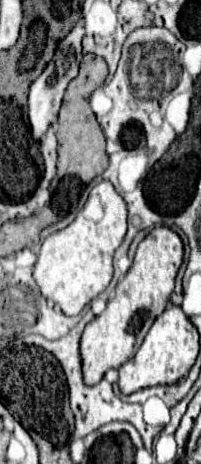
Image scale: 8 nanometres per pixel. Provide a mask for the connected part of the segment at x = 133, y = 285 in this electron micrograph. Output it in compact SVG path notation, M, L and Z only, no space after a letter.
M166 226L154 228L140 244L134 256L132 268L118 282L114 296L108 300L106 310L86 324L80 340L80 360L82 376L86 384L98 384L110 368L120 368L128 362L140 348L152 322L164 312L170 294L174 290L174 280L182 264L184 246L176 232Z

